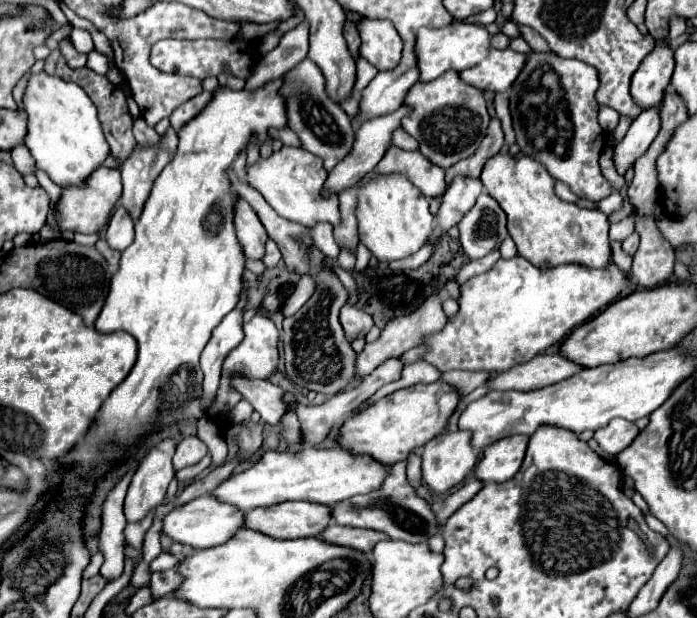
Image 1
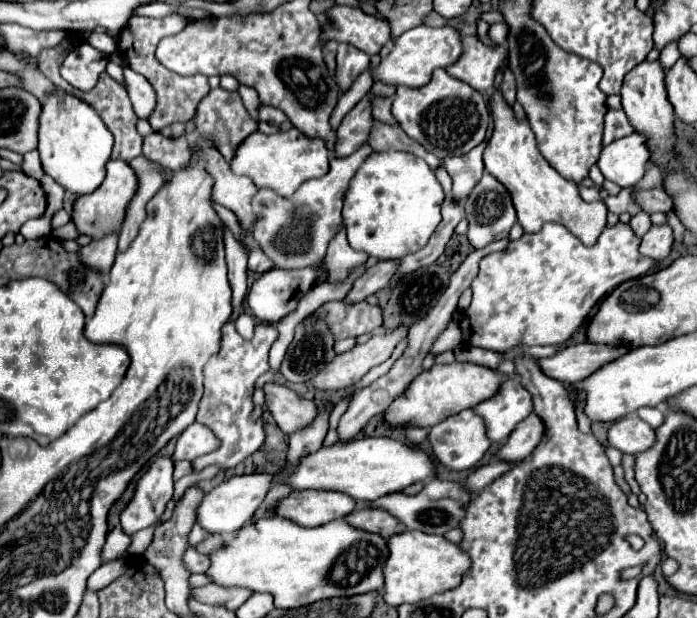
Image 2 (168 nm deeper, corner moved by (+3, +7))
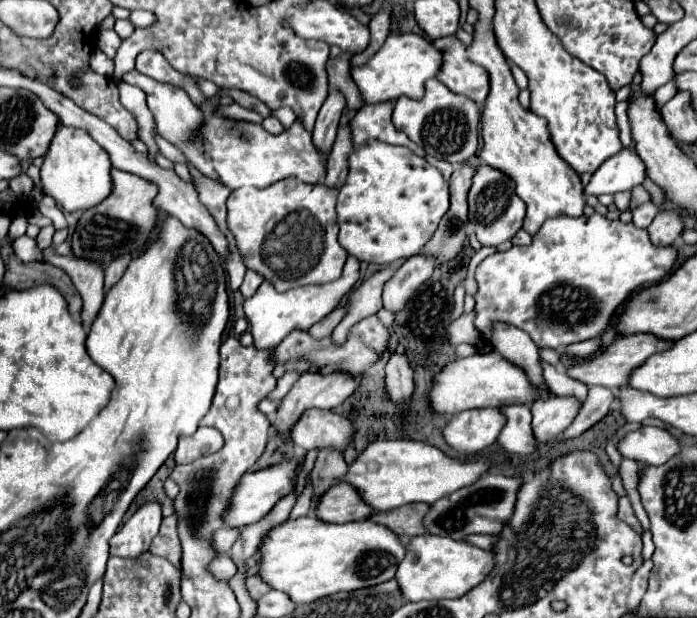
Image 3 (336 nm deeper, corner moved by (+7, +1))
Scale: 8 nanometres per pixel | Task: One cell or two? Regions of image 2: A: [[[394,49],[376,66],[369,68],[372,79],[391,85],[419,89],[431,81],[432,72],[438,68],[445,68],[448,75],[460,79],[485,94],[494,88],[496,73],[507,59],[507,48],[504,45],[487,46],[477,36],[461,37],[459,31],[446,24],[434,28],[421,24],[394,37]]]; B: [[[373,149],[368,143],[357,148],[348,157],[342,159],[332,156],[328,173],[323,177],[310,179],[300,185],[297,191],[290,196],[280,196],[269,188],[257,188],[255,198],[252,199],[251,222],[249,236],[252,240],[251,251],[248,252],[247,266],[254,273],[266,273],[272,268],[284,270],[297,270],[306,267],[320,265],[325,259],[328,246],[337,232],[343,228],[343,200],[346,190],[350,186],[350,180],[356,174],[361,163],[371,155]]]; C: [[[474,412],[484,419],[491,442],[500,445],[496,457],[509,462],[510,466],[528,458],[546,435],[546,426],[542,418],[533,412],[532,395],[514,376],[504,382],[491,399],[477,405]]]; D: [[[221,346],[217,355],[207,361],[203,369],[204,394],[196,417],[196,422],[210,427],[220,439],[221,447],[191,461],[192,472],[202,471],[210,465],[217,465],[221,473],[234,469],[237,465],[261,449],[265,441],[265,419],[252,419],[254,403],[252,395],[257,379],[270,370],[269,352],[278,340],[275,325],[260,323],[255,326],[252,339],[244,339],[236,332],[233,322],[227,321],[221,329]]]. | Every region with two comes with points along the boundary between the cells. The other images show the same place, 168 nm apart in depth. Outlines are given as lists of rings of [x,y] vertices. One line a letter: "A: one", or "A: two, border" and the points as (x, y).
A: two, border (461, 37), (460, 44), (462, 49), (459, 57), (445, 68)
B: two, border (252, 245), (256, 245), (274, 267)
C: two, border (532, 411), (511, 431), (500, 445)
D: one

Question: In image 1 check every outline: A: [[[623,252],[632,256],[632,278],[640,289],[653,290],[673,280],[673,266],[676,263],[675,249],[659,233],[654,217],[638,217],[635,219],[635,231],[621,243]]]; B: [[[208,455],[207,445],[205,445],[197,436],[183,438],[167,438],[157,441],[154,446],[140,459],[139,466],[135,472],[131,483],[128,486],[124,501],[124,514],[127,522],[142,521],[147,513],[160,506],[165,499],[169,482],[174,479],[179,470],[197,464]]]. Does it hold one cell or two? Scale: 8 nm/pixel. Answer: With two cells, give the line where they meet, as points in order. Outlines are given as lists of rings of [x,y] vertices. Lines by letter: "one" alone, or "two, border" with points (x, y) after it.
A: two, border (635, 231), (639, 237), (639, 244), (632, 256)
B: two, border (178, 440), (171, 458), (172, 468), (176, 472)

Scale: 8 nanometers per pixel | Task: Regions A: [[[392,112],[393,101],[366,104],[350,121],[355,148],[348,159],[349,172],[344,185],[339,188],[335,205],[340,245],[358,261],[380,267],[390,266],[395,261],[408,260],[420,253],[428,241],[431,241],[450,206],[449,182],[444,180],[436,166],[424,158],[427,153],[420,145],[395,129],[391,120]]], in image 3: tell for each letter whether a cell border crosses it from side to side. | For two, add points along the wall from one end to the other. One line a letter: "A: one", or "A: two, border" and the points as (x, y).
A: two, border (355, 147), (376, 139), (409, 148), (423, 158)

